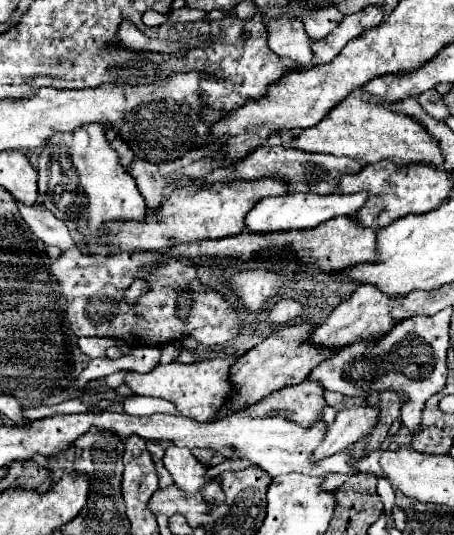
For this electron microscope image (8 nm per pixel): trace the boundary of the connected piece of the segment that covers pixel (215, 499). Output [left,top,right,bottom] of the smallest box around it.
[163,445,223,505]

